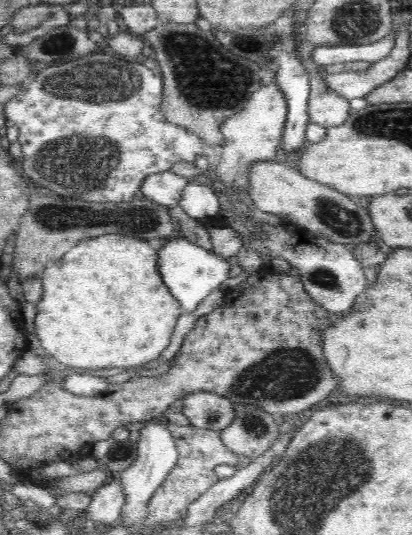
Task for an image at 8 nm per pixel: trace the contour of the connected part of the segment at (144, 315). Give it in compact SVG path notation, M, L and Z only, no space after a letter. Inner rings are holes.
M99 236L99 238L89 238L80 241L74 248L68 252L59 261L50 262L41 272L43 296L36 305L37 314L35 314L35 334L40 340L41 346L47 351L49 358L57 360L59 364L67 366L70 369L97 370L99 368L132 368L145 362L153 361L170 344L170 338L179 316L183 313L180 302L169 292L169 289L163 284L159 273L157 272L156 262L159 256L159 244L143 242L137 240L135 236Z

